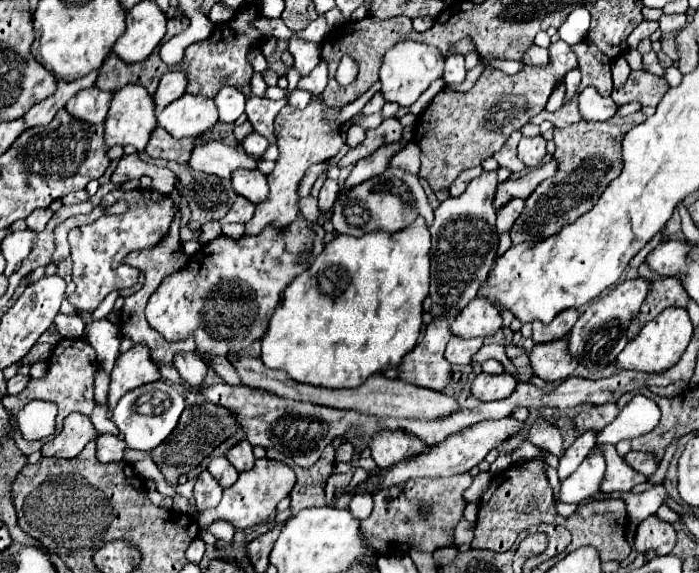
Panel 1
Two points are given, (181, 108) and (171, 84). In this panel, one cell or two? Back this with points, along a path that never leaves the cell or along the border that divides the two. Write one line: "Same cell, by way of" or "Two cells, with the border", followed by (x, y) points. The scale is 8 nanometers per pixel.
Two cells, with the border (158, 113), (187, 92)

